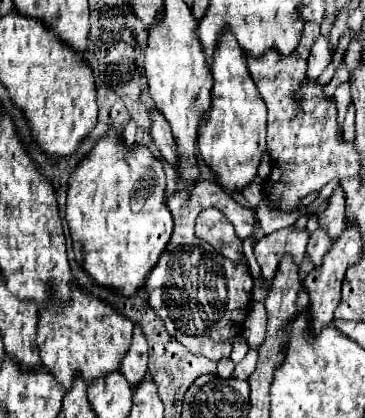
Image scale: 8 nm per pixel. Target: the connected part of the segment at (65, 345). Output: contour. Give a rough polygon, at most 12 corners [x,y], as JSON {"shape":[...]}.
{"shape":[[76,284],[40,312],[42,366],[66,392],[120,370],[134,324]]}

